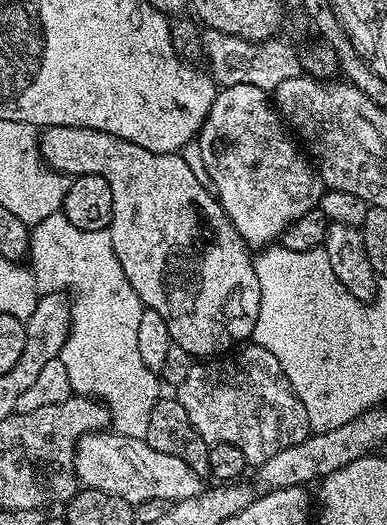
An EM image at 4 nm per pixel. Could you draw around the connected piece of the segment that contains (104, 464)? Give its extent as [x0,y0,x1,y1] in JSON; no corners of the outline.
[74,429,204,505]

